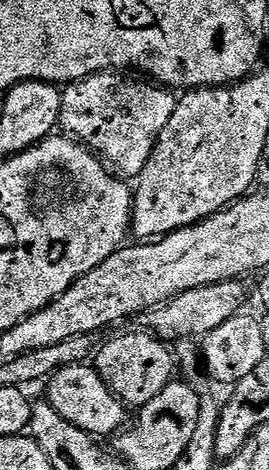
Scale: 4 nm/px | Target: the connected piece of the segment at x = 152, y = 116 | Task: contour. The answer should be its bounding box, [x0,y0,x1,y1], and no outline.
[59,71,177,162]

